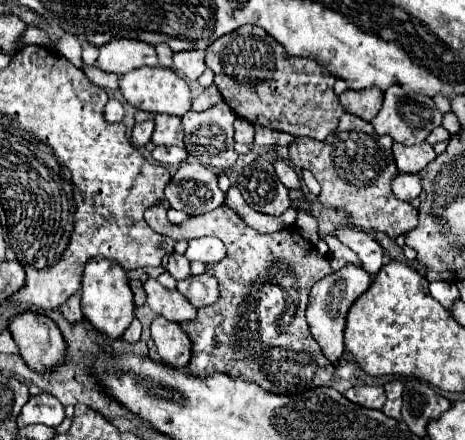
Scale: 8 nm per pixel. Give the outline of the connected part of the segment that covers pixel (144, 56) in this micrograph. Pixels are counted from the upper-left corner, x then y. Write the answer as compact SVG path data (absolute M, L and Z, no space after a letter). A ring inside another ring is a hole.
M113 40L113 44L105 44L105 48L99 48L95 66L105 72L123 76L135 68L155 64L157 54L151 44L141 44L139 40Z

